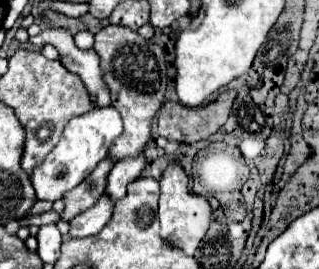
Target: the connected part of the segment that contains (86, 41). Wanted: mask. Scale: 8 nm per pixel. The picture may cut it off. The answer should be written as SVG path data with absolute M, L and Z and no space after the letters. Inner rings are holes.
M87 29L79 31L79 33L75 35L75 45L77 45L79 49L91 49L91 47L93 47L93 33L87 31Z

